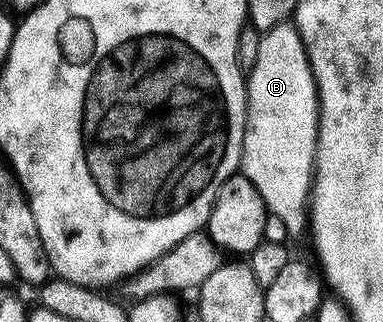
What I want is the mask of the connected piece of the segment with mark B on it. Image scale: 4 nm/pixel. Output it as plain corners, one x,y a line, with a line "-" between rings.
294,23
278,24
265,34
258,47
257,60
247,81
247,130
254,132
288,132
299,136
307,132
307,140
251,140
243,141
242,175
257,186
257,194
265,202
270,215
281,218
288,237
295,238
308,231
309,201
315,179
315,147
319,137
319,92
315,89
315,79
311,73
311,63
303,45
303,39

